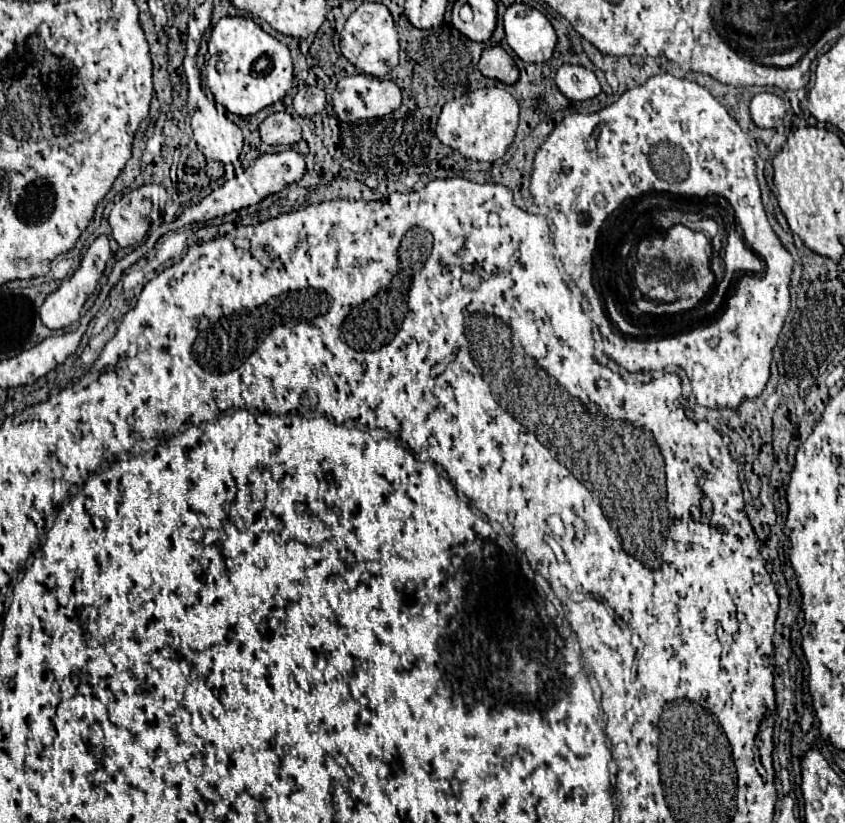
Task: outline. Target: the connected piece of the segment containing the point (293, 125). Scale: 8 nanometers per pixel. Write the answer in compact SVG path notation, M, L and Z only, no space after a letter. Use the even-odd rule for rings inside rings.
M285 111L265 117L265 121L259 125L259 133L267 145L293 145L301 139L299 123Z

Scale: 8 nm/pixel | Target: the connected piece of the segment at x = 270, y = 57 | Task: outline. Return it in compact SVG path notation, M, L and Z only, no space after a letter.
M223 17L211 31L209 37L209 53L205 57L205 79L217 103L221 103L229 113L249 117L259 113L263 107L269 107L281 101L287 91L293 87L293 62L289 49L265 33L257 23L249 17Z

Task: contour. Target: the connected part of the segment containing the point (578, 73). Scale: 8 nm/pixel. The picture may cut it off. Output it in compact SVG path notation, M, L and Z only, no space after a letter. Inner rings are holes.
M561 65L557 69L555 83L559 91L571 101L593 99L601 93L601 85L593 71L579 65Z

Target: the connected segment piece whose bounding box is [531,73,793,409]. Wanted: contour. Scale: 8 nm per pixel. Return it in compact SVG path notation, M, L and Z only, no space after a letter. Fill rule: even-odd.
M665 73L665 75L655 75L647 79L647 83L625 91L617 103L601 109L599 113L567 115L559 123L559 127L551 131L549 139L541 145L533 163L531 197L536 205L551 207L555 221L555 247L561 255L565 271L569 271L571 279L577 283L577 287L585 293L585 297L591 303L593 319L603 335L603 345L605 345L603 351L627 371L651 371L651 369L663 369L667 365L683 367L691 379L693 395L697 403L703 407L737 409L737 405L745 397L757 397L765 389L769 381L771 349L777 343L779 331L783 327L783 319L787 317L787 309L789 309L789 277L793 271L793 257L769 227L757 183L756 157L757 151L751 147L739 123L705 87L697 85L695 81ZM649 191L665 191L681 197L701 197L701 199L707 195L725 197L731 203L735 211L735 219L743 229L745 245L761 257L765 271L749 273L747 277L741 277L737 281L731 297L727 299L727 307L723 315L715 323L681 333L677 337L637 341L637 339L625 339L621 331L615 329L615 325L603 311L601 297L595 291L591 277L593 277L593 253L597 247L597 235L605 219L623 201L631 197L639 197Z

